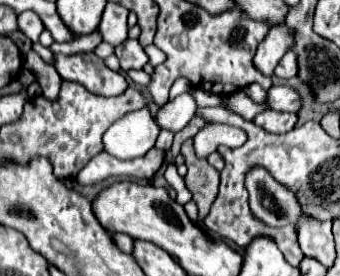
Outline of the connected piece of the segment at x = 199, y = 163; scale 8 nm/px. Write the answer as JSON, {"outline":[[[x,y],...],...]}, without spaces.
{"outline":[[[193,137],[187,139],[181,147],[181,155],[185,157],[185,165],[189,169],[185,183],[189,191],[193,193],[193,201],[199,207],[199,225],[203,223],[205,215],[209,213],[215,197],[217,197],[217,187],[219,187],[219,171],[213,169],[207,159],[201,159],[195,155],[193,149]]]}

